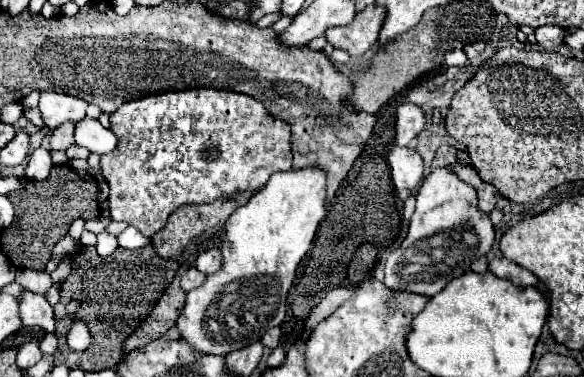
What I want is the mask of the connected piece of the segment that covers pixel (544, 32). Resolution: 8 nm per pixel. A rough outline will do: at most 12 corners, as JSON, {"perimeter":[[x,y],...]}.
{"perimeter":[[538,26],[534,34],[546,50],[562,46],[564,30]]}

